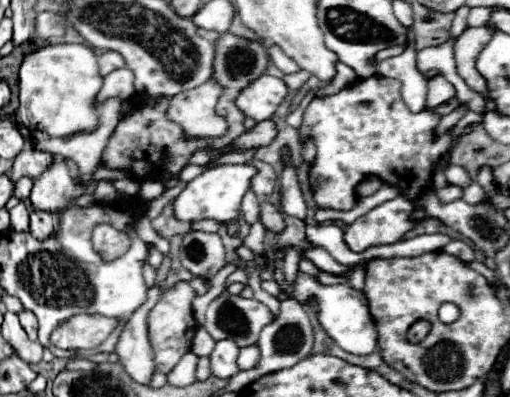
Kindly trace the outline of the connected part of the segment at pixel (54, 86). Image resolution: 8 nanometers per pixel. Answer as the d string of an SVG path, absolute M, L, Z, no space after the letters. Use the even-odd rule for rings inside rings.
M52 44L30 52L20 68L20 108L18 120L28 130L40 130L48 136L70 136L94 132L100 124L94 100L102 88L102 76L98 74L98 60L86 44Z

